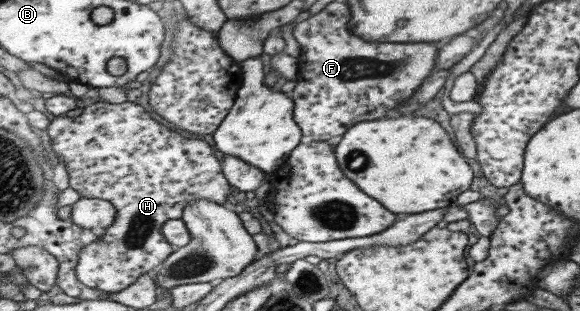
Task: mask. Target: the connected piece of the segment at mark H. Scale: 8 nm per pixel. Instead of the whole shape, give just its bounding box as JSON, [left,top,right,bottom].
[46,101,231,293]

